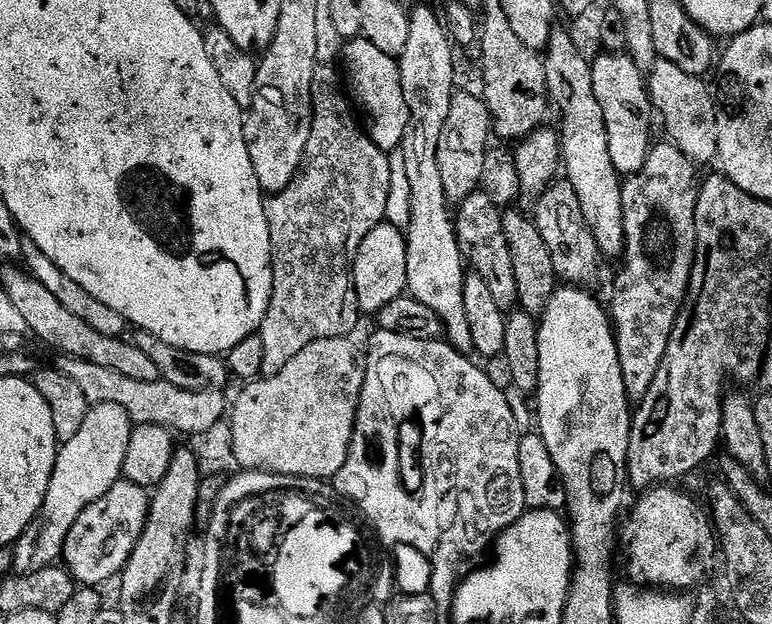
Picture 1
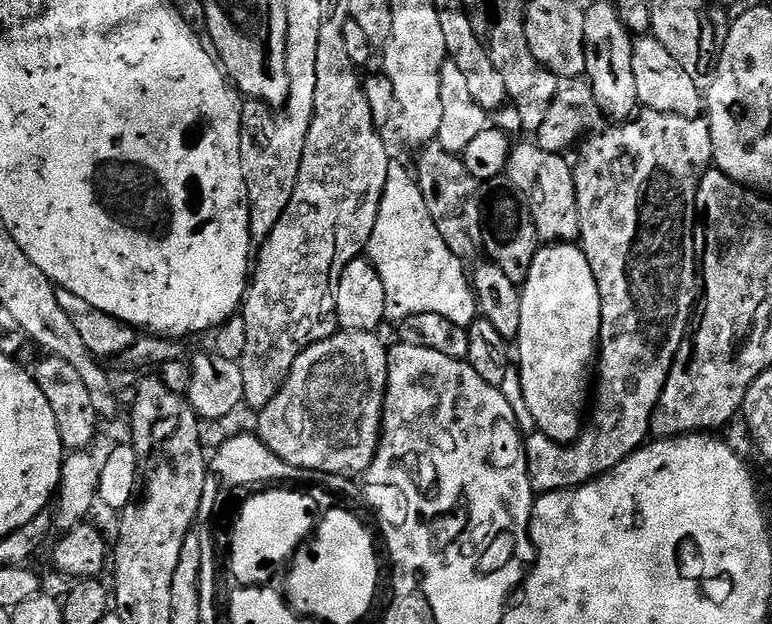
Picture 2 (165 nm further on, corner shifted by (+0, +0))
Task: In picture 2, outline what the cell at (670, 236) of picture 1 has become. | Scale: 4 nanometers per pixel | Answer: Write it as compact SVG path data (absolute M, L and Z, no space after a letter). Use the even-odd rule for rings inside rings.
M644 108L637 111L627 122L621 123L619 126L608 126L605 132L597 131L595 134L589 135L587 139L579 145L580 161L575 161L574 164L574 186L576 187L576 197L578 198L578 218L580 219L580 238L578 241L579 247L584 249L586 258L590 262L590 270L594 270L594 282L598 282L598 294L602 302L602 322L600 323L600 342L598 345L598 371L594 376L594 404L596 400L596 424L589 423L587 427L581 431L580 435L570 444L559 444L554 442L549 436L544 436L540 431L533 431L532 437L527 437L524 440L524 461L528 463L528 473L530 474L530 482L532 483L532 491L536 494L543 494L546 492L567 492L570 488L580 488L583 484L588 484L595 480L597 476L605 476L607 472L612 471L614 466L618 466L630 454L634 454L643 448L646 441L649 439L652 430L652 415L658 406L658 398L662 398L662 390L666 386L666 378L670 378L670 370L674 366L674 358L678 354L678 350L682 346L682 342L686 339L692 313L698 303L698 257L696 255L696 243L692 237L692 233L696 231L696 188L700 184L700 179L703 178L705 172L709 171L710 165L713 163L712 158L712 139L710 138L710 130L708 129L707 119L700 116L679 116L678 114L662 114L658 110L650 110Z

